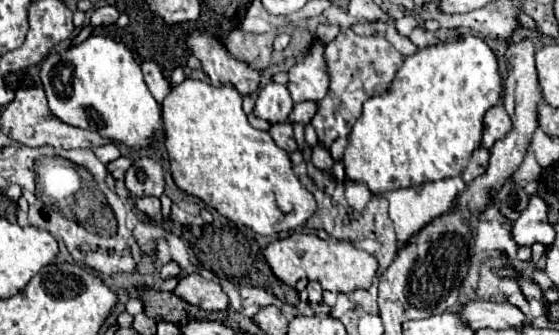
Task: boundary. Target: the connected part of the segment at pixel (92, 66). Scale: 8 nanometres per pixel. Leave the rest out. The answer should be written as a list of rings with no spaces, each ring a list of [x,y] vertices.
[[[91,35],[79,45],[67,47],[63,51],[53,51],[43,63],[39,71],[41,83],[45,87],[47,99],[49,99],[49,111],[63,123],[97,131],[103,139],[127,145],[131,149],[149,149],[153,143],[153,135],[159,133],[161,127],[161,107],[147,89],[147,83],[143,79],[139,63],[133,59],[131,51],[123,45],[113,41],[111,37],[99,37]]]

